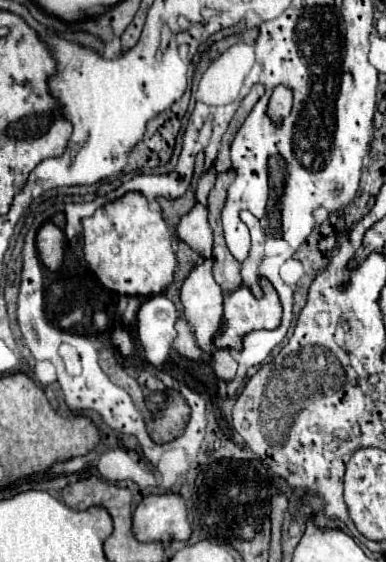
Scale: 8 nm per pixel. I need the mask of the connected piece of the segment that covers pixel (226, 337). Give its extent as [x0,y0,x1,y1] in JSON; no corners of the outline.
[215,277,281,349]

